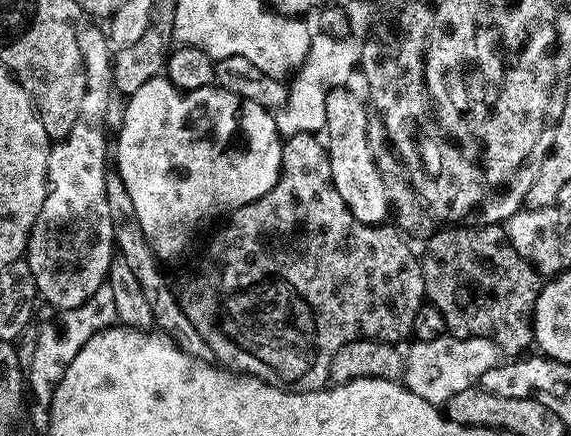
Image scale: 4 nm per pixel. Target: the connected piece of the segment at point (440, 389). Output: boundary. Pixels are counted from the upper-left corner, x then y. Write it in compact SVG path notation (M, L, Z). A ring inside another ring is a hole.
M445 333L434 341L416 341L404 355L404 374L402 382L418 397L426 401L443 405L454 397L454 393L462 393L462 389L470 389L479 384L482 373L499 367L502 352L495 343L482 337L457 339L455 335Z

